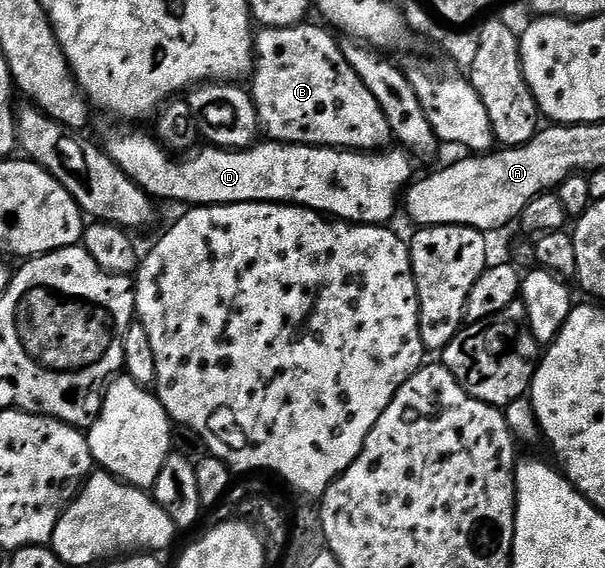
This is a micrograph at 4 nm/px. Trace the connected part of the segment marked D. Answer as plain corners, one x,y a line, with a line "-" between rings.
118,127
106,137
106,154
136,182
145,193
159,202
183,201
183,206
199,205
246,205
250,201
263,203
293,203
303,209
312,209
330,219
345,221
351,225
385,226
394,217
394,208
399,208
404,190
415,176
415,158
401,147
385,151
355,151
332,149
321,145
283,145
269,139
255,143
248,149
215,149
202,147
198,157
186,155
179,160
163,149
161,141
141,133
138,127

